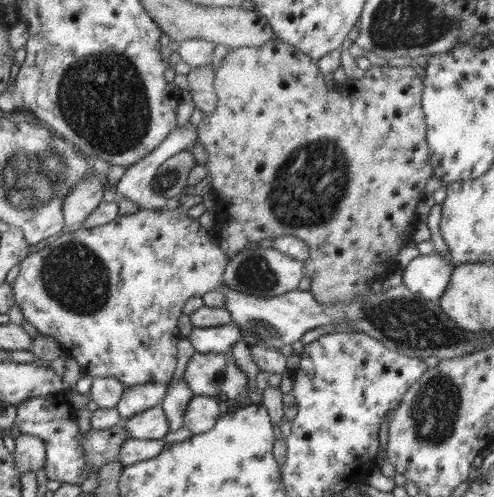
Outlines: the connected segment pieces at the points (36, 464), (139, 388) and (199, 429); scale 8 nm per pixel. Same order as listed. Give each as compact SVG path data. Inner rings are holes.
M21 434L15 440L14 462L18 472L37 471L45 466L47 446L37 436Z
M144 383L125 387L122 398L115 409L122 419L127 419L135 414L140 414L143 410L160 405L167 394L167 383Z
M194 395L187 404L183 426L194 435L208 432L222 415L218 398Z

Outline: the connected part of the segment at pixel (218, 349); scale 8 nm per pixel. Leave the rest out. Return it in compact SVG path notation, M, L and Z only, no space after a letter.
M234 322L210 328L193 327L187 335L195 352L214 354L229 352L242 338L240 328Z

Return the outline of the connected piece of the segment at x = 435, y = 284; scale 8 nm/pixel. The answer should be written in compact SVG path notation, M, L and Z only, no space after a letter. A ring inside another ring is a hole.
M420 254L403 269L403 285L422 298L438 300L448 287L452 271L440 254Z

